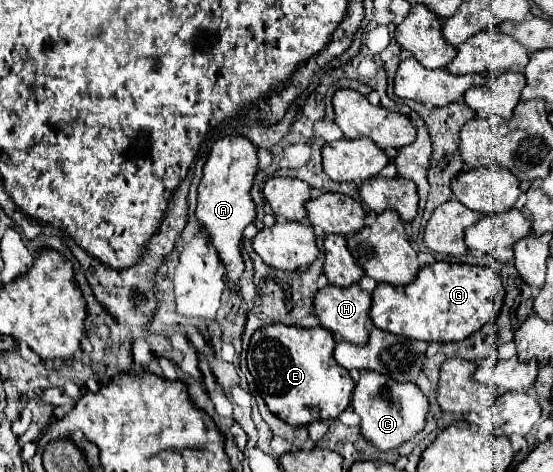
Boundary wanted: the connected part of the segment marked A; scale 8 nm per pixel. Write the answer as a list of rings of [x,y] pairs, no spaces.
[[[231,134],[219,138],[213,144],[199,184],[197,220],[203,228],[207,228],[211,242],[215,244],[221,262],[225,264],[225,276],[229,286],[235,286],[235,282],[243,274],[243,258],[239,246],[245,226],[249,226],[255,220],[255,202],[251,200],[249,190],[253,186],[253,176],[257,174],[257,170],[259,160],[255,144],[241,134]]]

